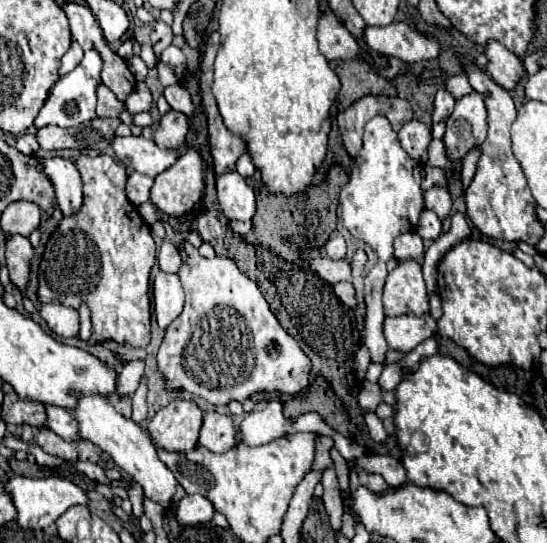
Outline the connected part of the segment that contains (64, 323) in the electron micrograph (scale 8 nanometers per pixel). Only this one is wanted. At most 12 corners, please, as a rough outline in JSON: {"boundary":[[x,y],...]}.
{"boundary":[[43,304],[39,314],[57,336],[79,334],[79,312]]}

